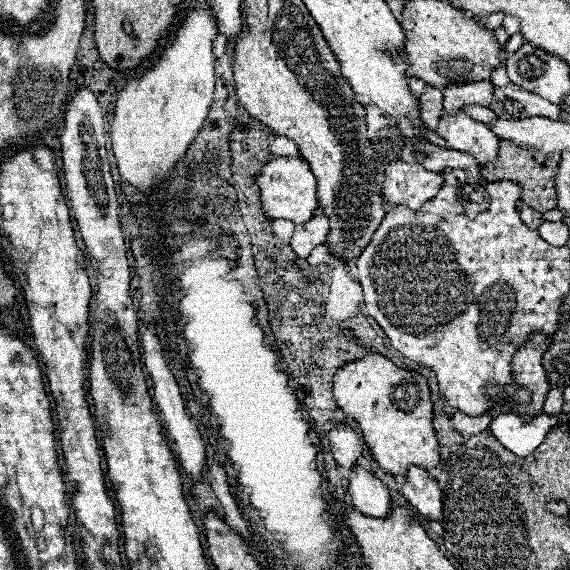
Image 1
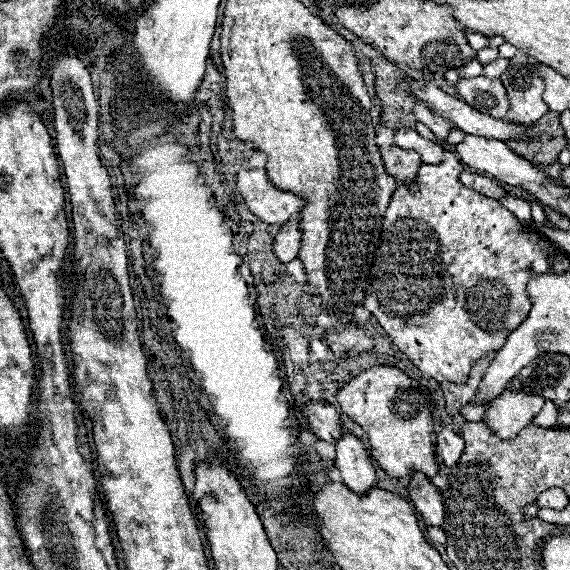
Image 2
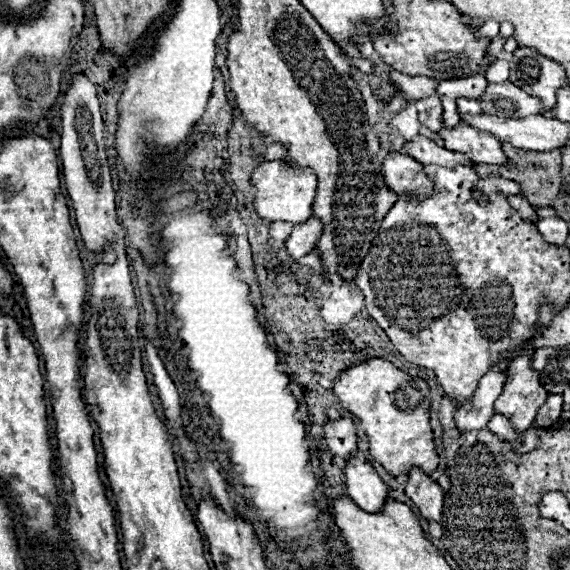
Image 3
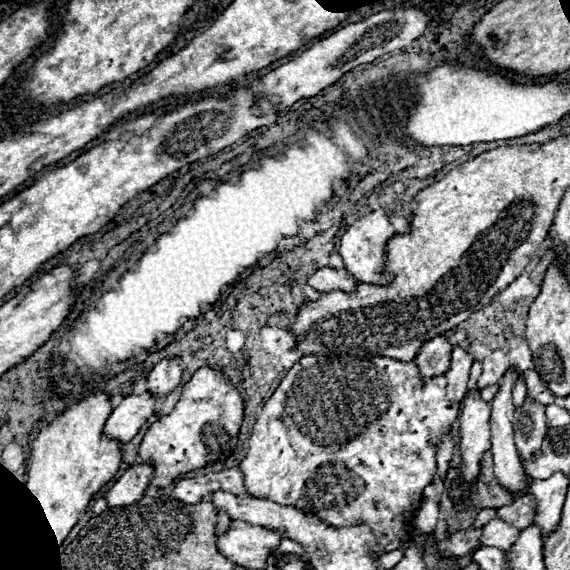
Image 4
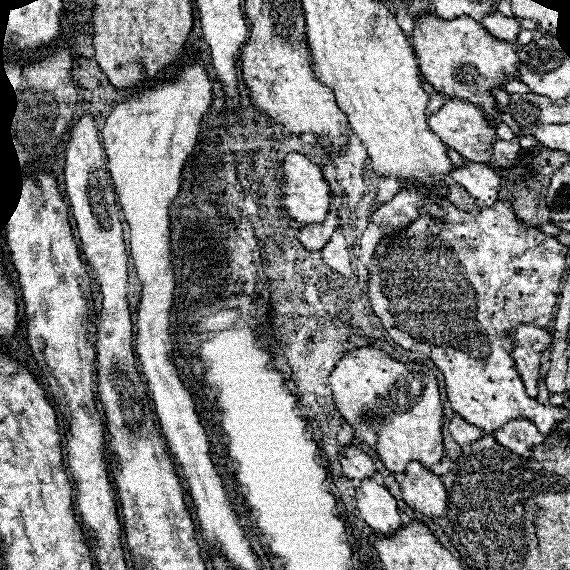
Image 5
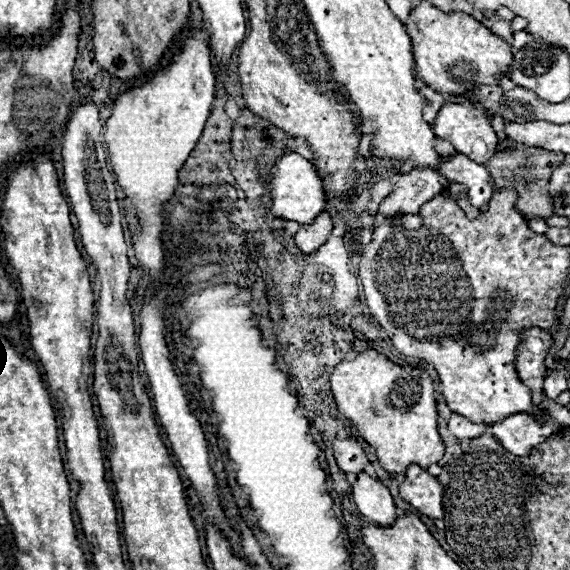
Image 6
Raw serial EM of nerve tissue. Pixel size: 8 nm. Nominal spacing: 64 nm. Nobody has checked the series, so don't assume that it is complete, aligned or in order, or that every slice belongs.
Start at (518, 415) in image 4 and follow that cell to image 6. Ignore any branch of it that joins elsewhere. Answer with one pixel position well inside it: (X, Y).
(520, 106)

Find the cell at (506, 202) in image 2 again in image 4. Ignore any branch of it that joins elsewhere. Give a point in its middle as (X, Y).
(433, 491)

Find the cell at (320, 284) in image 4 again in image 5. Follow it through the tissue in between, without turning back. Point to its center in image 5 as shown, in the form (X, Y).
(314, 236)

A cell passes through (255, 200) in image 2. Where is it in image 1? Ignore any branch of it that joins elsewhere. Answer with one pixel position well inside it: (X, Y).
(289, 192)

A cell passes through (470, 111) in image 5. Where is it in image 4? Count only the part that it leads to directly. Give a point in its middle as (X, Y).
(475, 432)

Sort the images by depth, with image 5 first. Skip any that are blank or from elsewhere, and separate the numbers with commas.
5, 6, 1, 3, 4, 2

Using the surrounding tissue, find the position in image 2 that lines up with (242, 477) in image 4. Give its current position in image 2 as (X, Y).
(453, 387)

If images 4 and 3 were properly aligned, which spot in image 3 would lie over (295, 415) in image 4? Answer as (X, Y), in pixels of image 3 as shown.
(411, 317)

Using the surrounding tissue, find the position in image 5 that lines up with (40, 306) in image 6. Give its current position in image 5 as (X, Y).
(40, 306)

